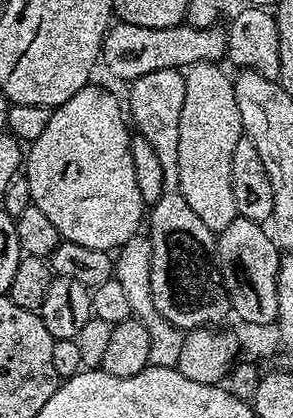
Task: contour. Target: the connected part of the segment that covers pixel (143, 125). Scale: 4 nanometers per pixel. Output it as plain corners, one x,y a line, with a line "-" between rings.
158,70
136,78
130,83
125,98
125,106
131,109
130,121
135,121
134,129
145,140
149,140
165,176
164,191
173,196
179,194
179,165
177,164
177,144
181,140
181,108
185,108
185,77
179,70

